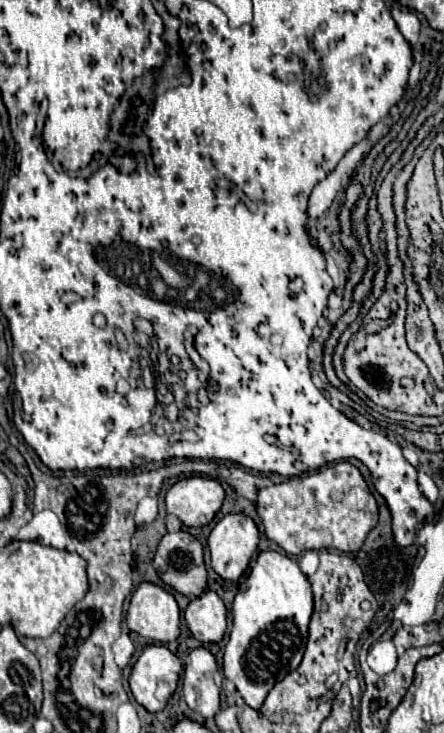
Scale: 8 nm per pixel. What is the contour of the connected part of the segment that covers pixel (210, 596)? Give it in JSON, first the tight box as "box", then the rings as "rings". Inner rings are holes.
{"box":[186,592,226,644],"rings":[[[204,592],[190,600],[186,624],[200,644],[218,644],[226,634],[226,606],[216,592]]]}

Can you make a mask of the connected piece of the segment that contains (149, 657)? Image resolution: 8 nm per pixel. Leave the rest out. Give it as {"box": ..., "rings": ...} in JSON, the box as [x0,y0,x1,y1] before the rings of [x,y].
{"box":[130,646,180,714],"rings":[[[148,646],[130,674],[130,690],[140,706],[156,714],[164,710],[178,686],[180,660],[166,646]]]}

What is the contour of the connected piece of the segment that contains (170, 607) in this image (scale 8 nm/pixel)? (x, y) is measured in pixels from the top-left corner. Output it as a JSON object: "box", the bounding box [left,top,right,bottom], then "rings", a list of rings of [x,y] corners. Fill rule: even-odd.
{"box":[126,582,180,644],"rings":[[[144,582],[132,594],[126,624],[144,638],[168,644],[180,636],[180,608],[170,592]]]}

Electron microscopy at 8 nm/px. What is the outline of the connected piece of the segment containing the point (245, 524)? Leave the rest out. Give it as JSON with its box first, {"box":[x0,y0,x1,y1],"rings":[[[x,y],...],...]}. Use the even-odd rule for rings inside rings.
{"box":[208,514,258,580],"rings":[[[226,514],[208,536],[210,562],[224,580],[238,580],[258,546],[258,528],[246,514]]]}

